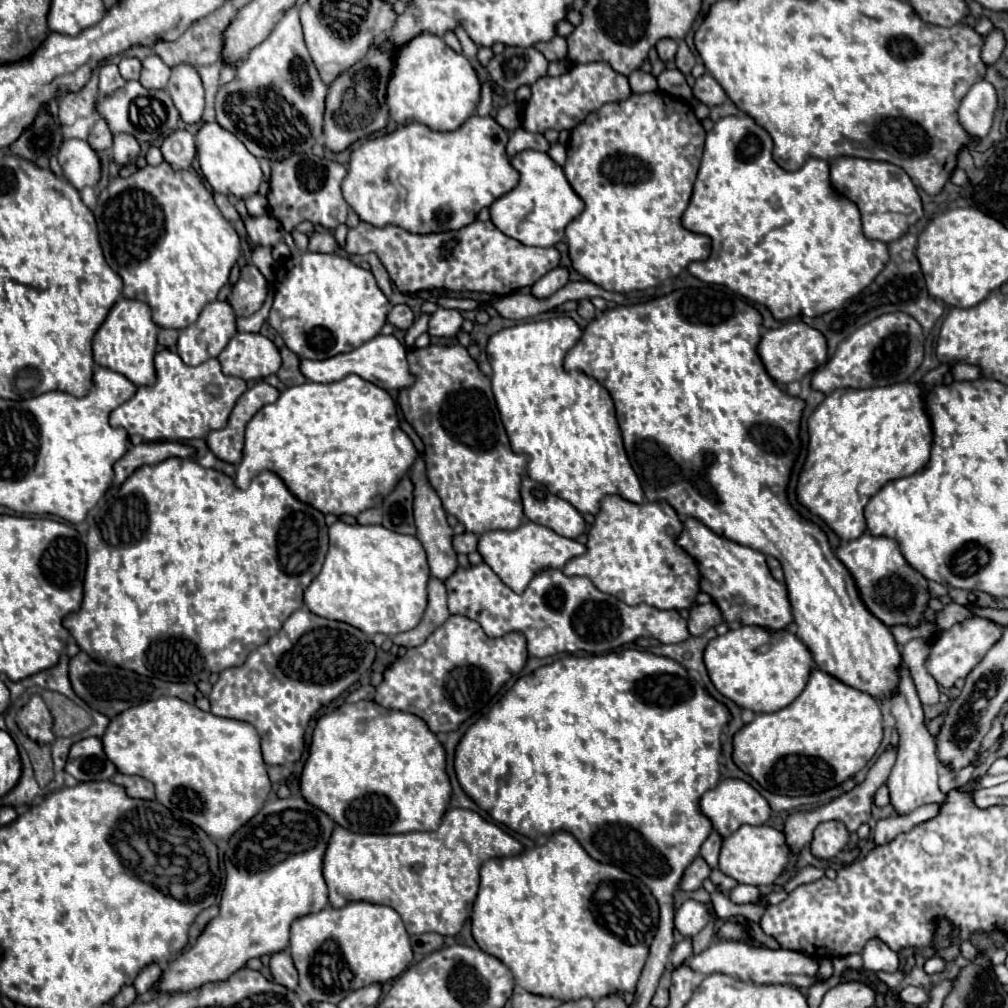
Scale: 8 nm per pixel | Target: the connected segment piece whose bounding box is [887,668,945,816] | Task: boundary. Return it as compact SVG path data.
M901 670L901 682L899 682L899 692L889 700L891 714L897 722L901 740L899 740L899 752L897 752L897 762L889 774L887 788L891 796L891 806L895 808L895 814L907 816L915 808L925 806L925 804L935 804L943 802L945 794L937 786L939 778L939 758L937 758L937 746L931 738L931 734L925 730L925 718L923 718L923 708L919 702L919 696L915 692L913 680L909 676L909 670Z

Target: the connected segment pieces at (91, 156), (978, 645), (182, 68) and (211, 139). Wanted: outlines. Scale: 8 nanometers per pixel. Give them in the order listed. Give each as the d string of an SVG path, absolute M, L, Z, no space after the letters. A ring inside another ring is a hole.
M63 140L57 160L63 168L63 176L77 190L83 190L85 186L95 186L101 178L101 160L85 140Z
M979 616L965 620L961 624L955 624L949 630L943 630L931 644L931 654L927 660L929 674L937 680L939 686L951 688L955 684L955 680L965 678L969 674L969 670L973 670L973 666L977 666L977 662L981 662L981 658L1001 638L1001 634L1003 634L1003 628L999 628L997 624L993 624L987 618L979 618Z
M179 64L171 68L171 78L167 86L181 118L185 122L199 122L203 116L203 84L197 68L193 64Z
M203 122L195 134L195 144L201 172L209 182L209 186L213 188L213 192L233 194L237 198L247 198L257 192L263 178L259 160L253 154L249 154L245 144L235 134L219 126L219 122Z

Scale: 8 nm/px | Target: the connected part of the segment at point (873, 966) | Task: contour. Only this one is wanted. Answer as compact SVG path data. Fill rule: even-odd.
M869 940L865 950L861 952L863 956L863 968L871 972L897 972L899 970L899 956L897 952L889 950L881 940Z

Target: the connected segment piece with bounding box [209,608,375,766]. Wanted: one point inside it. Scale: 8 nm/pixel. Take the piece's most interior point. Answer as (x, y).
(311, 661)

